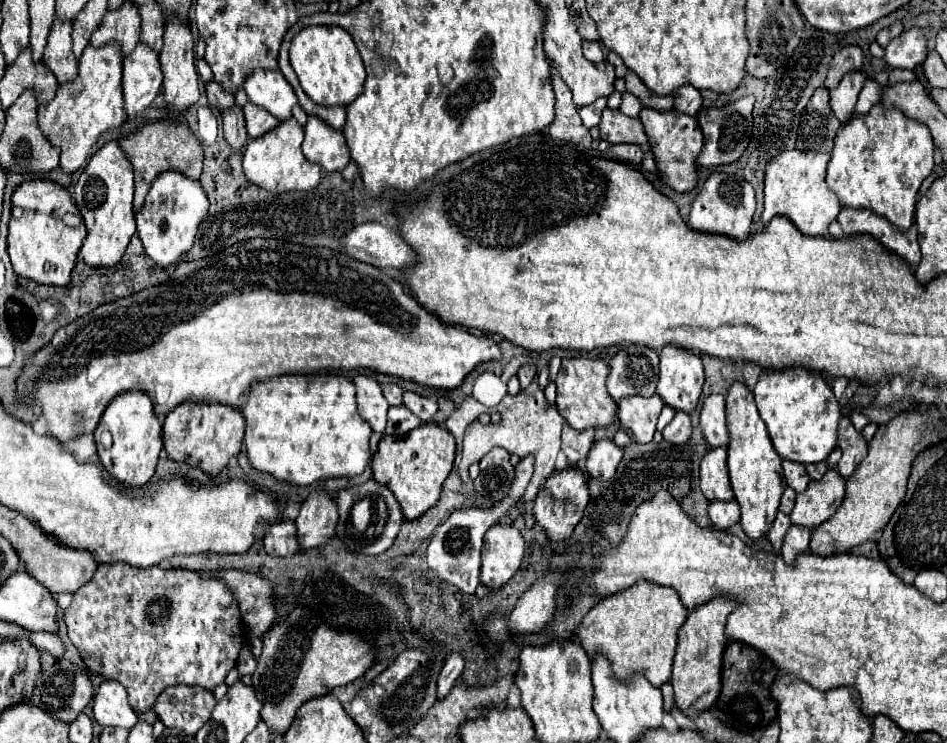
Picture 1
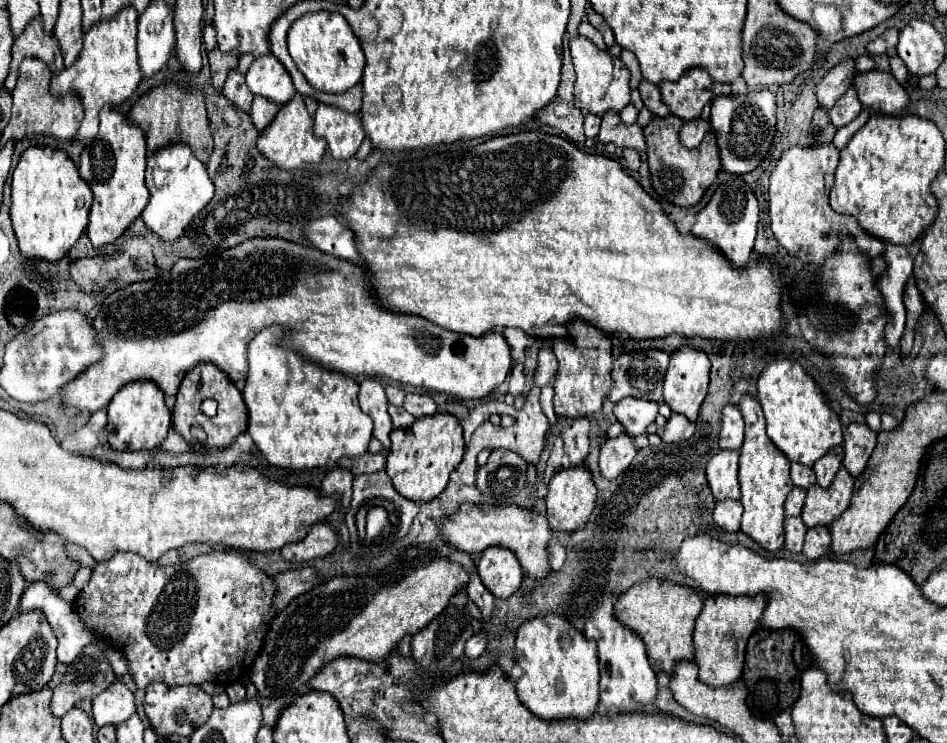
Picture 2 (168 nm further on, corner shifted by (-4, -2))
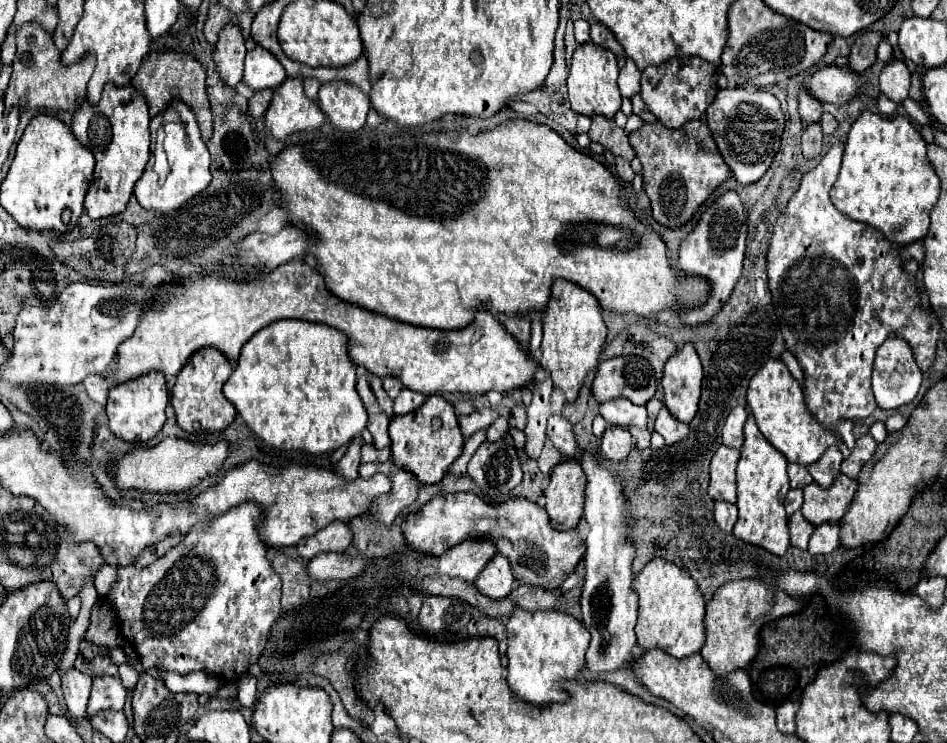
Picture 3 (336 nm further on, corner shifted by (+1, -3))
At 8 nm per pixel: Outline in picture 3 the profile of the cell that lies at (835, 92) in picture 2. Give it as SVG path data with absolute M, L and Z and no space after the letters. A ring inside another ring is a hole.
M801 90L799 92L799 114L805 124L819 122L821 114L823 114L823 102L817 100L815 96L811 96L807 90Z

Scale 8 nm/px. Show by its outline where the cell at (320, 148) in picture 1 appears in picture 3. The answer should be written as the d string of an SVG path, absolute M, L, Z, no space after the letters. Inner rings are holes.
M345 82L323 84L317 104L331 126L339 132L357 132L363 128L371 108L369 96Z

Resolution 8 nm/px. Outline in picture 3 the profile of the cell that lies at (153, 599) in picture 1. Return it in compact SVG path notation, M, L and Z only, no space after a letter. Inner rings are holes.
M251 502L235 506L211 524L195 526L185 536L201 538L195 546L177 546L147 568L117 568L117 582L103 600L115 612L121 636L129 638L137 650L143 670L157 666L181 676L203 670L225 676L225 682L233 682L259 660L267 644L269 628L281 614L281 580L267 560L265 544L257 536L259 516L261 512Z

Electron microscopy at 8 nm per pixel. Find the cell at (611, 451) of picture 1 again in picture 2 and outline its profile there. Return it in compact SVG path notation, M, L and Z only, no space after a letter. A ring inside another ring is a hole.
M620 433L616 439L606 439L600 451L600 471L606 479L618 477L634 459L638 449L634 451L634 439L626 433Z

